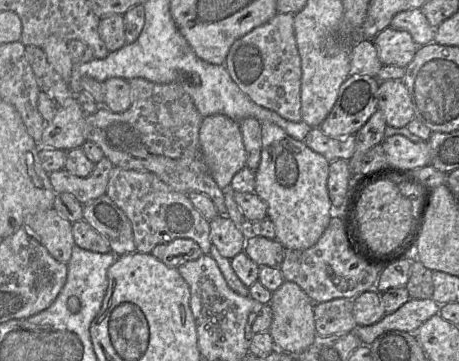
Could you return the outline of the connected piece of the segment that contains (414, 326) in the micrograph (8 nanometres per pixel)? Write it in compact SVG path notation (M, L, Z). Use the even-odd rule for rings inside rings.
M409 299L398 310L386 314L379 322L358 326L354 332L363 345L371 345L379 336L389 331L415 333L423 323L439 313L440 306L433 299Z

